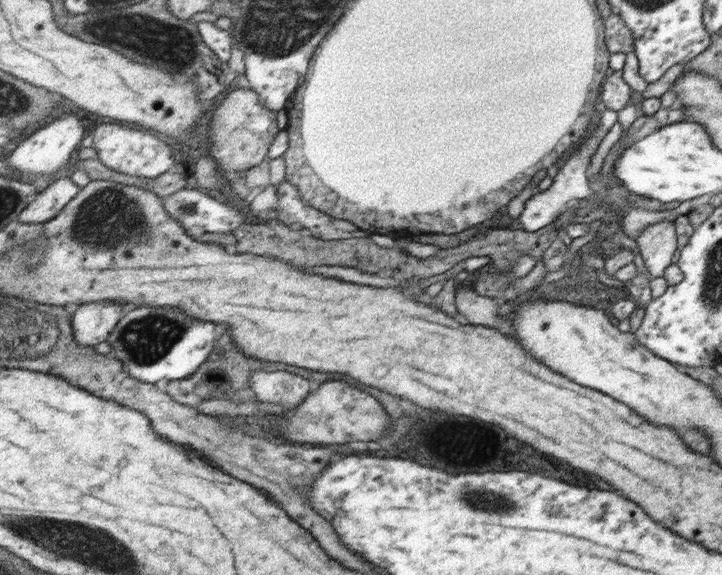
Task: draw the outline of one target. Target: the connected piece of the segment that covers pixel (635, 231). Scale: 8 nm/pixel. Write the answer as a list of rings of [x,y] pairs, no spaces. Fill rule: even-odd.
[[[684,200],[681,204],[676,205],[677,207],[672,210],[661,211],[645,211],[643,207],[633,207],[629,209],[622,216],[622,226],[619,230],[618,235],[624,237],[624,241],[630,245],[636,239],[636,236],[649,226],[655,224],[660,220],[667,220],[673,222],[679,215],[683,215],[690,211],[691,202],[690,200]]]

